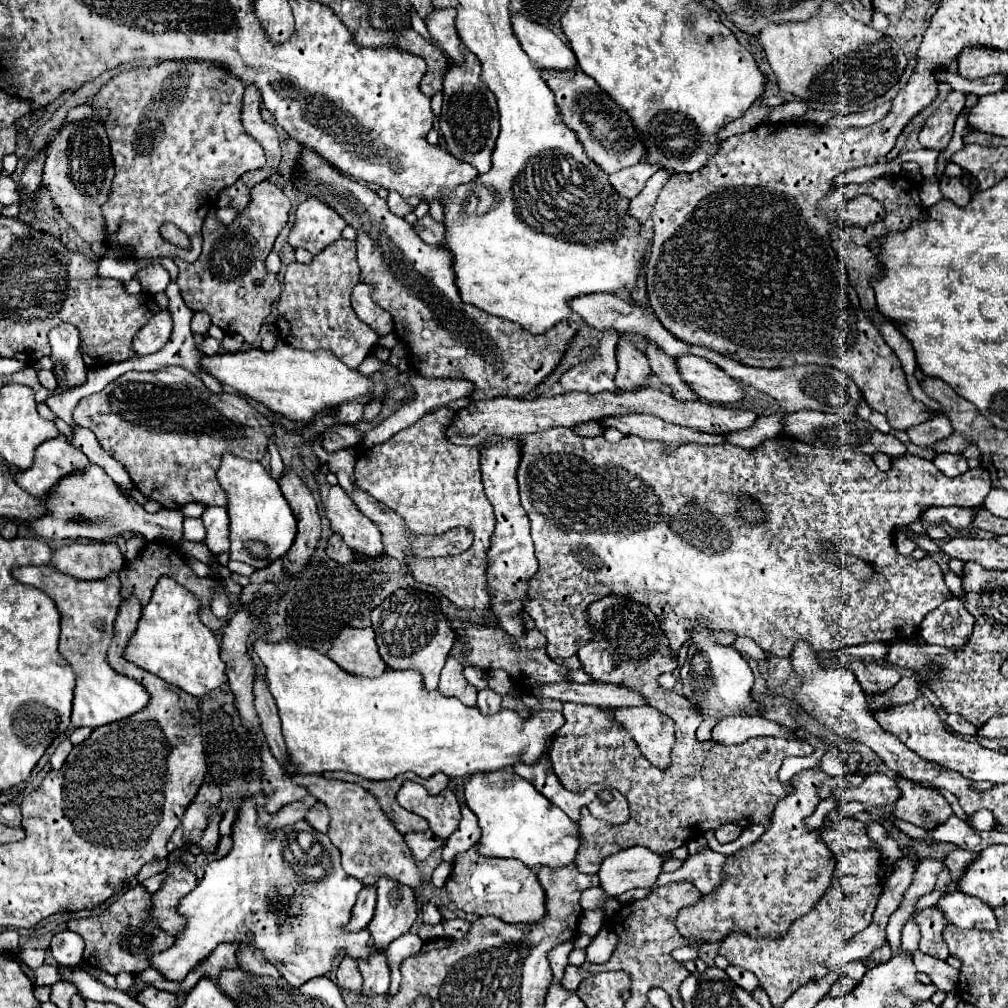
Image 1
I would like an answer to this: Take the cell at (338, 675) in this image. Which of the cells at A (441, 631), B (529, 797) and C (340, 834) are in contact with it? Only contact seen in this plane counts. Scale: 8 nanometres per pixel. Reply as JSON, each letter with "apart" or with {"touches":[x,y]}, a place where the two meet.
{"A":{"touches":[420,676]},"B":{"touches":[487,772]},"C":{"touches":[307,774]}}

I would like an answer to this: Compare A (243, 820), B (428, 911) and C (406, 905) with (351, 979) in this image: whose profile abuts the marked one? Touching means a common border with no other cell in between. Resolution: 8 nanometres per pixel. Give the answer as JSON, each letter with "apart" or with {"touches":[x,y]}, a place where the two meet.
{"A":{"touches":[350,958]},"B":"apart","C":"apart"}

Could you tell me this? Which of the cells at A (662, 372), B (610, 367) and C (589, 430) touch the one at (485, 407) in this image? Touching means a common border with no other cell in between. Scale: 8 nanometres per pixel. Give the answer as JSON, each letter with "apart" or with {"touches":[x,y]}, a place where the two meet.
{"A":{"touches":[681,400]},"B":{"touches":[591,392]},"C":{"touches":[584,422]}}

